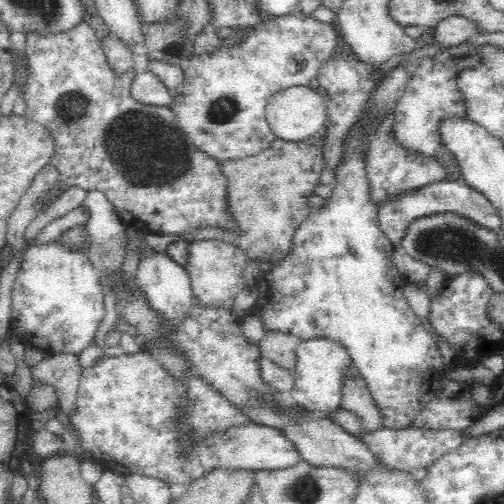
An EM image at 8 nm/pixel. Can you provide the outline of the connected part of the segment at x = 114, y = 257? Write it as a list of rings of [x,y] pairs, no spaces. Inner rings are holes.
[[[101,191],[88,192],[84,205],[90,207],[93,219],[84,227],[86,248],[81,251],[98,273],[118,267],[125,260],[128,226],[113,214],[113,205]]]

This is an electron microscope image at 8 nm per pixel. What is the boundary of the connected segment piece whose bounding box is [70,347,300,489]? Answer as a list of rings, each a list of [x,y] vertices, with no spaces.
[[[147,347],[136,353],[123,352],[120,356],[103,360],[103,363],[93,369],[83,371],[77,394],[79,411],[70,416],[71,421],[79,431],[79,440],[83,448],[99,458],[106,469],[120,475],[142,474],[158,478],[176,489],[217,470],[227,474],[275,470],[300,461],[292,443],[275,428],[248,421],[201,432],[199,426],[191,422],[197,398],[189,396],[190,387],[189,375],[176,376]]]

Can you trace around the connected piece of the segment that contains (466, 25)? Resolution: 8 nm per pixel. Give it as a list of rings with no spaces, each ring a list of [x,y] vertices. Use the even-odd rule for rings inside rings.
[[[459,16],[445,18],[434,27],[431,33],[434,44],[442,51],[462,44],[474,34],[472,23]]]

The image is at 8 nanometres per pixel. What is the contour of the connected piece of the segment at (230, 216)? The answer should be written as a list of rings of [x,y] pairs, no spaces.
[[[276,137],[272,144],[264,150],[258,150],[250,156],[238,156],[219,161],[220,173],[226,179],[225,218],[226,225],[203,225],[188,233],[164,234],[143,233],[142,237],[147,248],[156,252],[167,252],[168,247],[178,241],[206,240],[217,238],[236,245],[245,255],[246,263],[256,262],[260,267],[261,275],[270,273],[282,260],[294,254],[294,238],[300,225],[308,220],[311,214],[310,196],[314,195],[315,188],[322,184],[321,174],[325,167],[323,150],[320,146],[308,144],[305,139],[296,142],[282,140]]]

